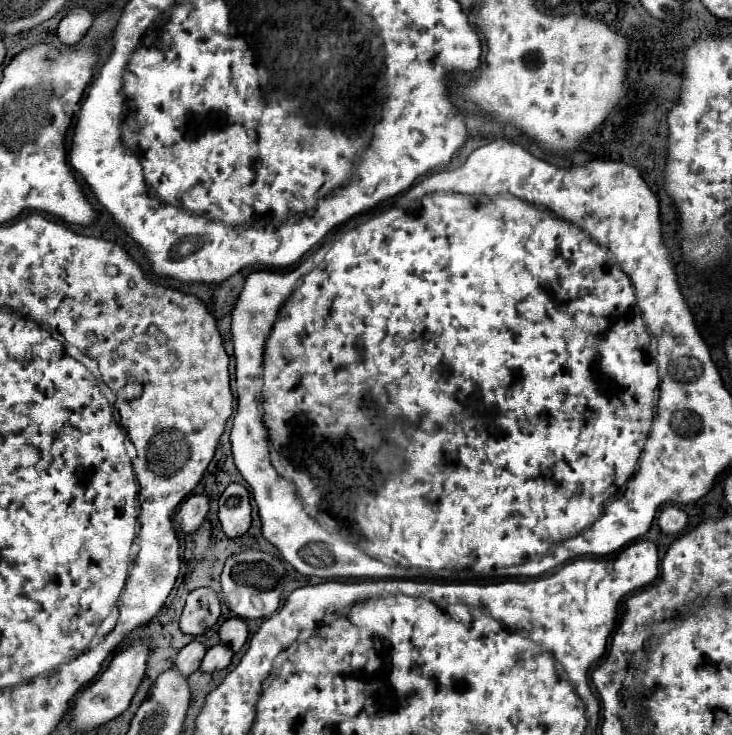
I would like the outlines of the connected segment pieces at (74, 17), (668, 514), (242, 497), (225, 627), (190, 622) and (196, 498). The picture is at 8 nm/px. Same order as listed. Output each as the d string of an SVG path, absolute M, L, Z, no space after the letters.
M72 5L68 15L60 21L60 27L58 27L58 41L62 45L76 45L84 33L88 31L88 27L92 25L92 15L88 9L84 7L78 7L78 5Z
M666 505L658 517L658 525L662 533L680 535L688 525L688 515L682 509L678 509L676 505Z
M232 483L226 487L226 491L220 497L220 511L218 519L222 523L222 529L226 537L242 537L250 525L252 525L252 507L250 507L250 495L246 487Z
M228 619L220 625L218 629L220 635L220 643L230 647L234 653L238 653L242 649L242 645L248 639L248 627L242 619Z
M196 589L188 595L182 617L180 617L180 629L188 635L202 635L208 631L220 617L220 601L218 595L208 589Z
M190 495L176 511L176 521L180 523L184 533L194 533L208 513L208 497L206 495Z

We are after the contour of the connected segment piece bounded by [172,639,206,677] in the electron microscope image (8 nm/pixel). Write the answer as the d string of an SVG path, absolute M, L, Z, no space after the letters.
M194 639L192 643L188 643L188 645L176 655L172 667L174 667L180 675L188 677L188 675L192 675L194 671L198 671L204 653L206 653L206 647L204 647L200 641Z

